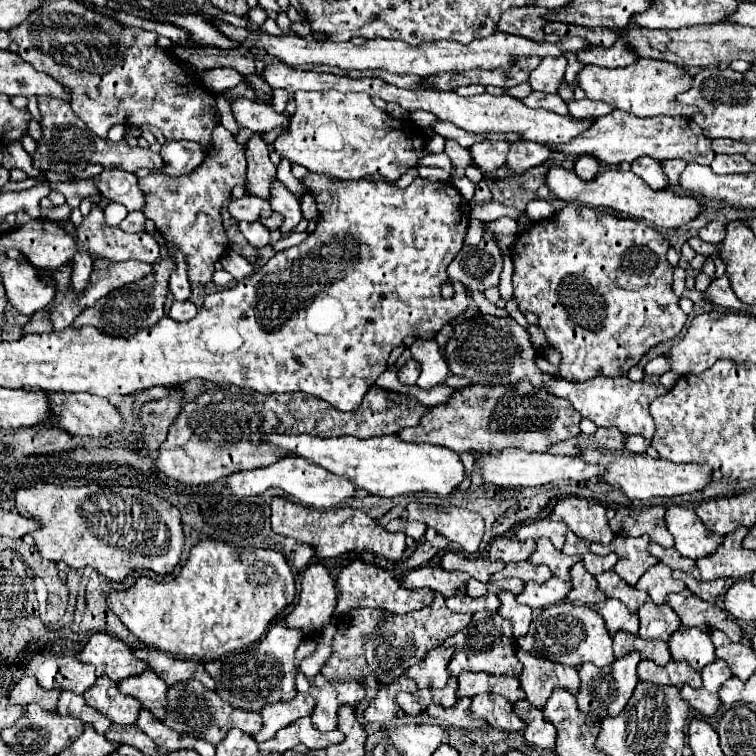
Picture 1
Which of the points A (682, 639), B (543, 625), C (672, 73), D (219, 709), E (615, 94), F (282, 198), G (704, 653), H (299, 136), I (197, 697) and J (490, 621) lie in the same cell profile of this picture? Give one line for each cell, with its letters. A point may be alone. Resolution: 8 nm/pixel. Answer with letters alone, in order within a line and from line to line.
A G
B
C E
D I
F
H
J

